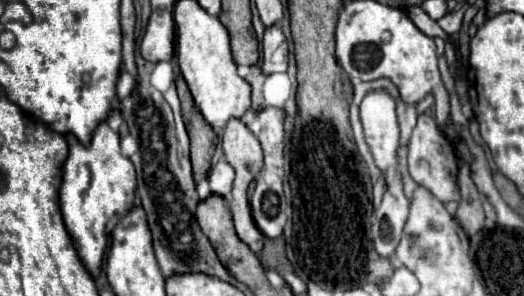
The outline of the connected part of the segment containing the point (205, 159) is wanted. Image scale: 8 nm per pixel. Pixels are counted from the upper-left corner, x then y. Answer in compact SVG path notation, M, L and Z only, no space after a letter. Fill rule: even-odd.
M171 59L173 71L175 71L175 83L177 83L177 91L179 91L179 99L181 99L181 107L183 107L183 121L191 139L191 163L193 163L193 175L195 181L199 181L201 177L207 175L209 167L211 167L211 157L217 145L217 135L213 131L213 127L205 121L205 117L201 115L201 111L195 107L195 101L187 89L187 83L179 71L179 65L175 59Z

